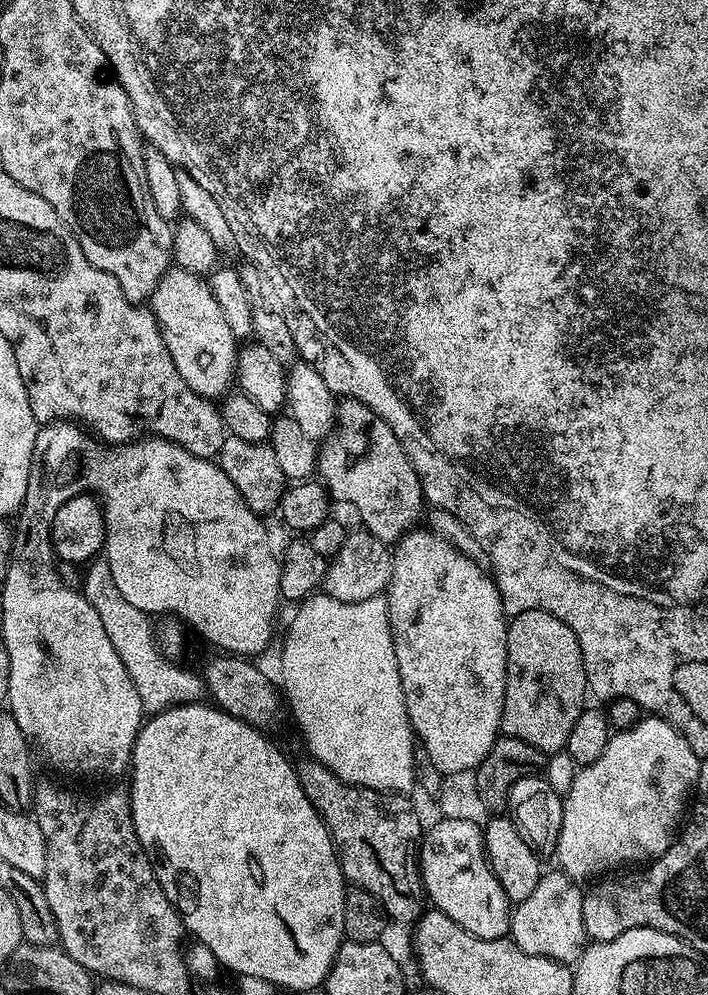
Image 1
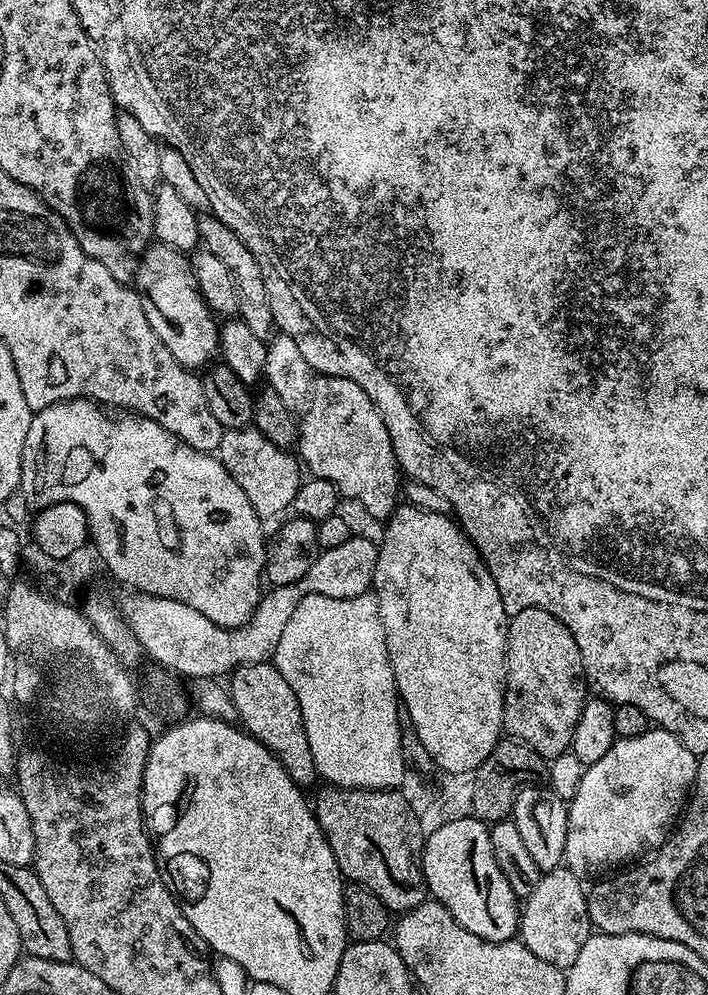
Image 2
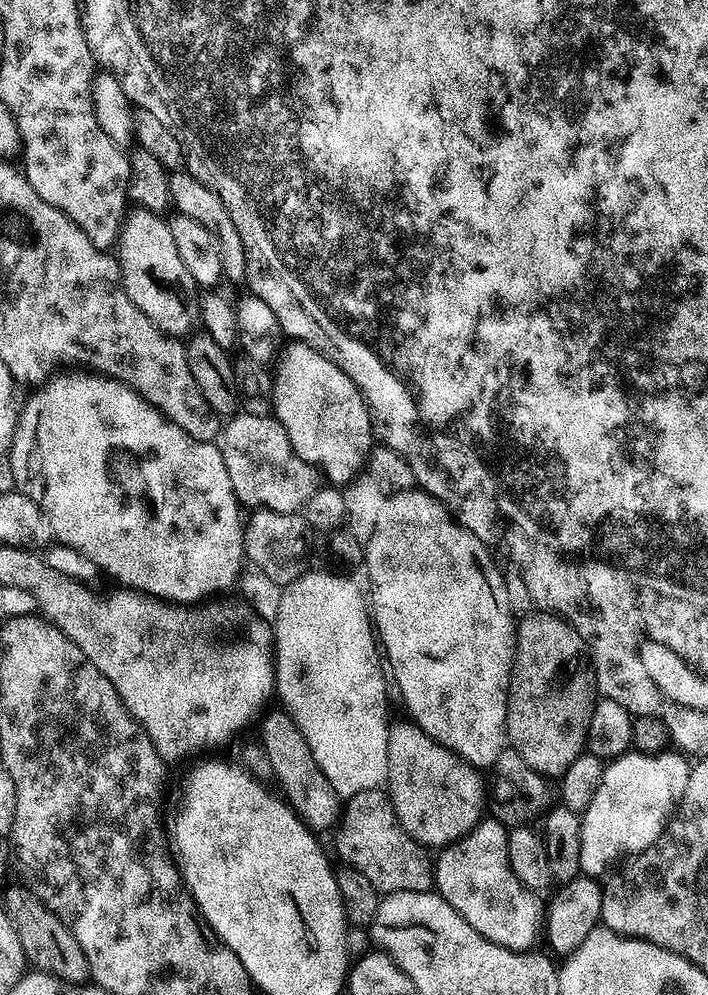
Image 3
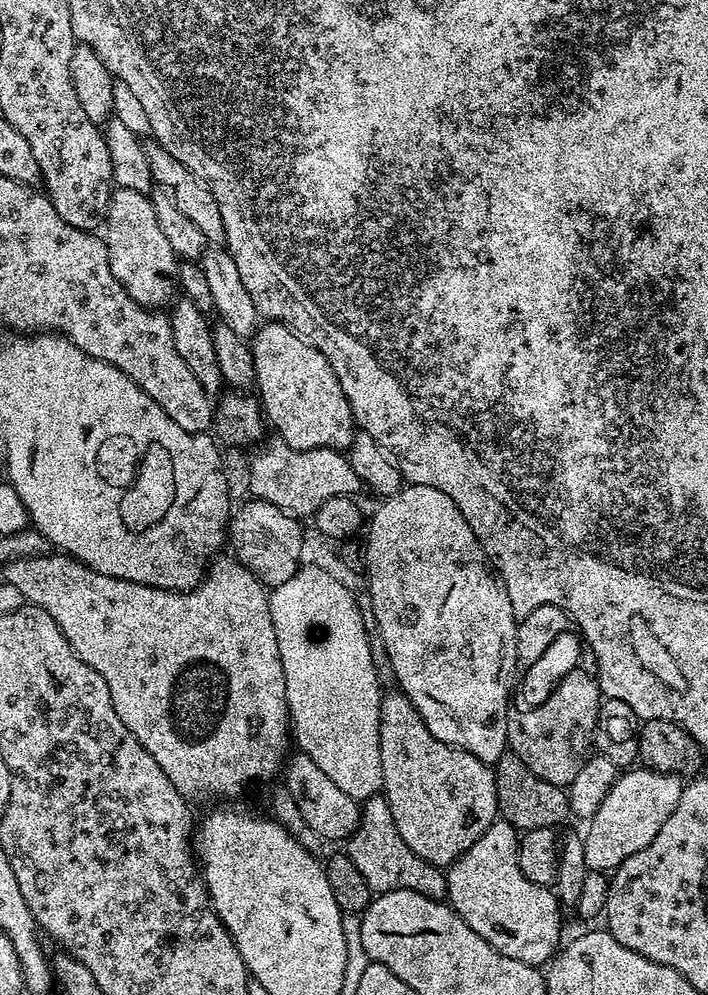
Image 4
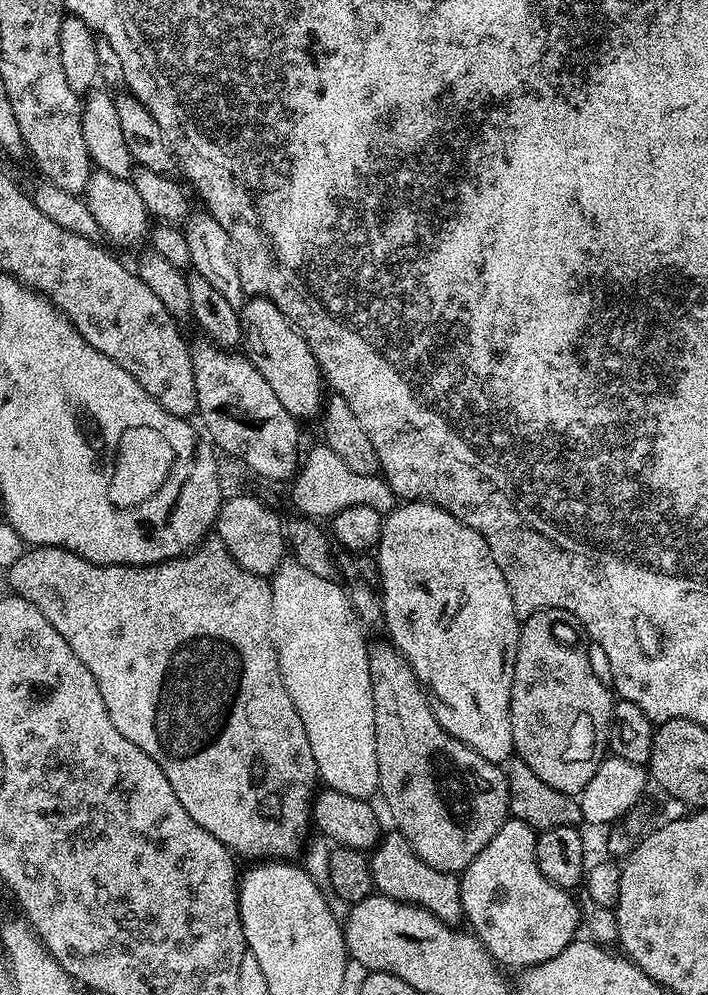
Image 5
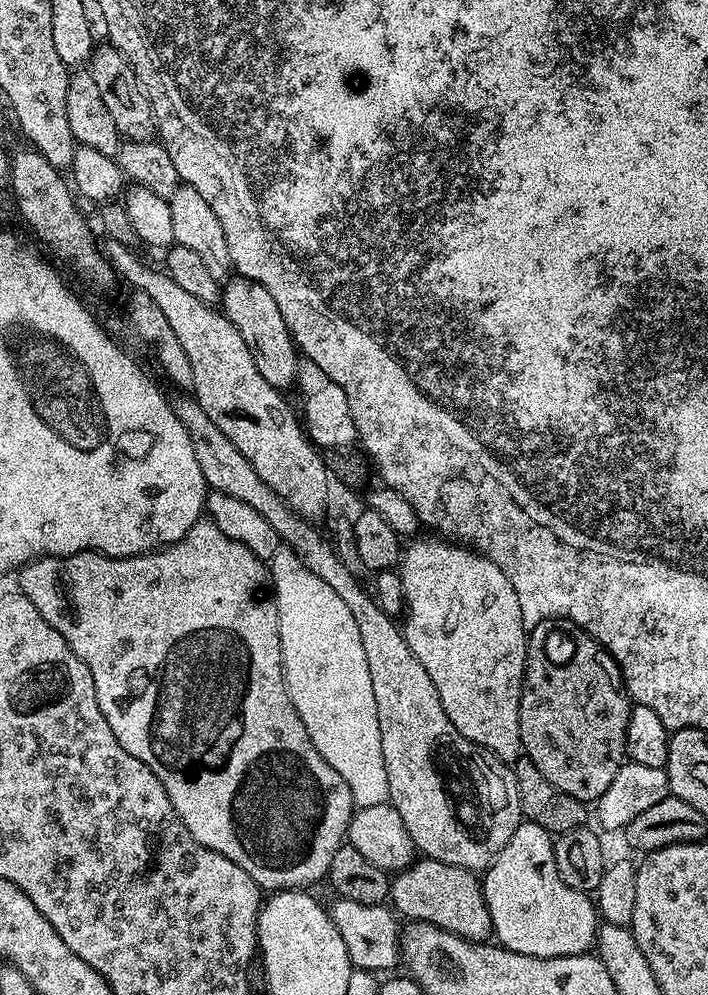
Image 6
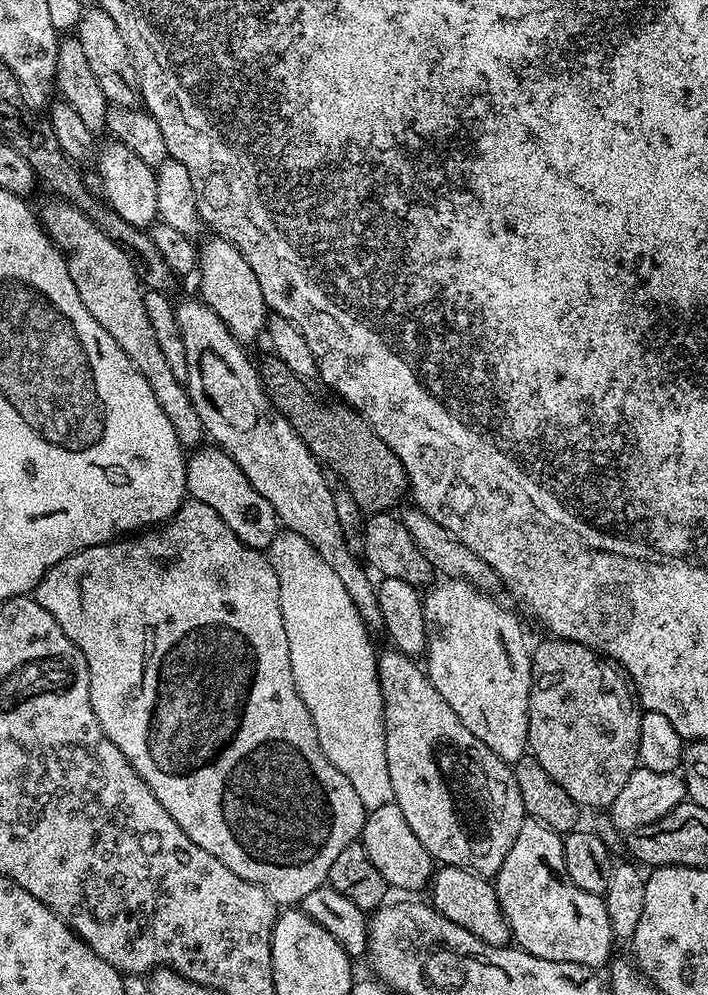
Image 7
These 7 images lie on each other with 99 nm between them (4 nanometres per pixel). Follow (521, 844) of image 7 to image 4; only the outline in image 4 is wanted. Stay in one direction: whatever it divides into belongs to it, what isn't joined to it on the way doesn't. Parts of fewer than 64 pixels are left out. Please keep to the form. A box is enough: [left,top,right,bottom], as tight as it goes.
[447,818,562,966]

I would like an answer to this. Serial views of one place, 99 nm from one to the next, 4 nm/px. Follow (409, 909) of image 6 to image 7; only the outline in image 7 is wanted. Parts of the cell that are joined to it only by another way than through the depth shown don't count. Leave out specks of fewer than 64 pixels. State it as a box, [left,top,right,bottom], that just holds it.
[430,866,512,947]

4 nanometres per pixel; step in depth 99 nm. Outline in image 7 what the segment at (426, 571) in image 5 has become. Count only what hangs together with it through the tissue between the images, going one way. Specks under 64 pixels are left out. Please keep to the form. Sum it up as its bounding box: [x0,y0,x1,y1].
[423,579,532,760]

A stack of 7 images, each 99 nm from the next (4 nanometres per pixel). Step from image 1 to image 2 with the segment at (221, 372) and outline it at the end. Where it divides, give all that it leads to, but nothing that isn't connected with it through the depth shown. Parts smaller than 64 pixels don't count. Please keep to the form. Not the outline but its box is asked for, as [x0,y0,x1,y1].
[134,242,220,370]

